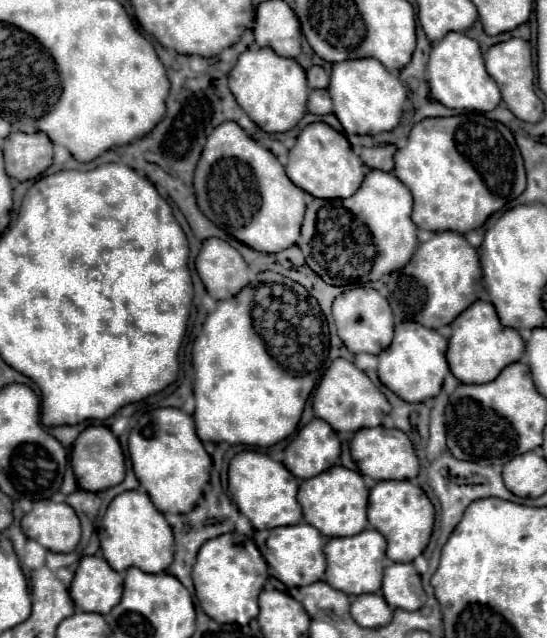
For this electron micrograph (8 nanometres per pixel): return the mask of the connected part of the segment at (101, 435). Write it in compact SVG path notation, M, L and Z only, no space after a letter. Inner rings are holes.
M87 426L77 436L71 450L71 464L73 464L73 472L75 472L79 488L89 490L89 492L101 492L125 480L123 450L121 450L119 440L113 436L113 432L107 426Z

